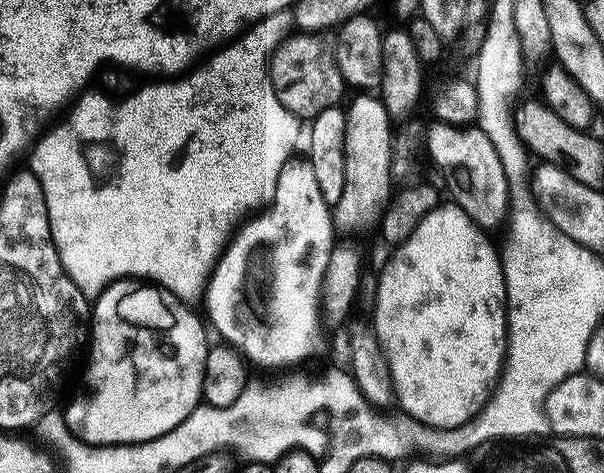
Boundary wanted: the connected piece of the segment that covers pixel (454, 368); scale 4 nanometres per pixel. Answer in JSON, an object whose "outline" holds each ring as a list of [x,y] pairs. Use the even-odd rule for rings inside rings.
{"outline":[[[455,202],[441,203],[406,238],[401,244],[395,245],[392,257],[384,264],[380,272],[380,281],[376,284],[376,324],[374,331],[380,340],[384,356],[390,366],[392,375],[392,387],[395,399],[407,415],[413,416],[423,424],[433,424],[436,428],[455,428],[457,424],[464,424],[467,420],[473,420],[484,405],[487,404],[490,395],[490,386],[495,385],[500,379],[504,366],[504,358],[508,350],[508,295],[504,285],[504,266],[500,263],[500,252],[492,245],[492,240],[487,231],[468,217],[466,210],[462,210]]]}

